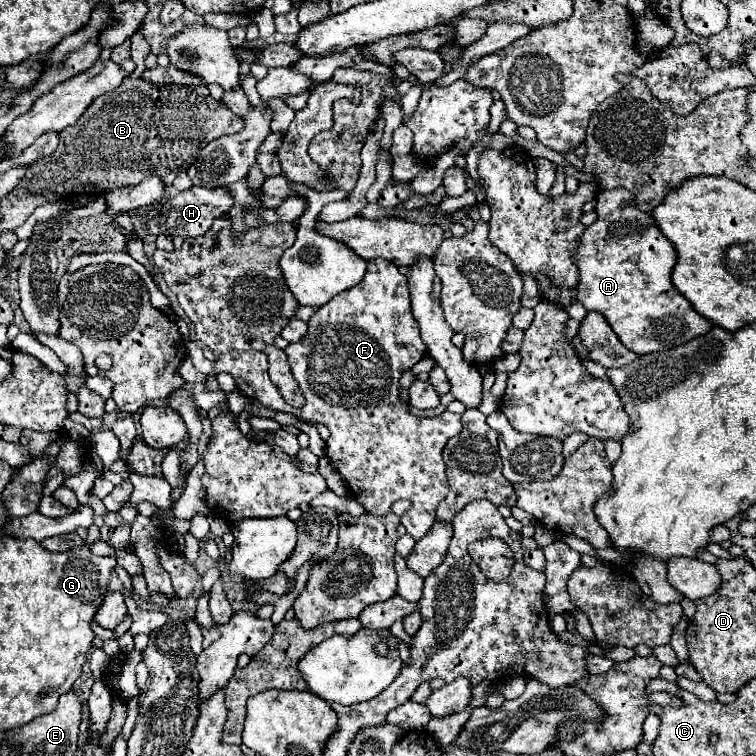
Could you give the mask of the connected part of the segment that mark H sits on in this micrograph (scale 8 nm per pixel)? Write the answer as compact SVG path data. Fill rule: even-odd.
M193 186L173 198L169 198L165 202L165 212L153 216L147 224L147 230L153 234L153 236L159 236L159 234L167 234L167 236L181 236L181 238L195 238L195 236L201 236L205 230L211 228L213 220L217 216L225 216L229 214L229 210L233 208L235 200L229 192L229 188L215 188L215 190L207 190L207 188L201 188L201 186Z

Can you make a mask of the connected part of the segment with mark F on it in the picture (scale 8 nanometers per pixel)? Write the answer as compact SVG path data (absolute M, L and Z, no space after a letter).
M373 258L373 260L369 260L369 262L367 262L365 278L363 278L357 286L353 286L353 288L349 288L349 290L337 294L333 300L329 300L327 304L323 304L323 306L317 310L317 314L309 320L309 330L307 330L307 334L303 336L303 340L299 340L299 342L295 342L295 344L289 344L287 356L289 356L289 366L291 366L291 370L293 370L293 376L295 376L295 380L299 382L299 388L301 388L301 392L303 392L303 396L305 396L305 400L307 400L307 402L305 402L305 408L299 408L299 410L287 406L287 404L283 402L279 390L275 390L275 386L271 384L268 374L268 357L267 354L263 354L263 352L257 352L257 350L247 350L247 352L235 350L235 352L229 352L229 354L221 354L221 356L213 362L213 370L215 370L217 374L219 374L219 372L231 374L231 376L235 378L235 382L237 382L237 390L239 390L241 394L245 394L247 398L257 400L259 404L263 404L263 406L267 406L267 408L271 410L287 412L287 414L291 414L291 416L295 416L295 418L299 418L299 420L303 420L305 424L311 424L311 426L325 424L325 426L329 428L329 432L331 432L331 436L329 436L329 440L327 440L327 456L329 456L329 460L335 464L335 468L339 470L339 474L343 476L343 480L347 482L347 488L349 488L351 496L353 496L357 502L361 502L361 504L365 506L367 512L371 512L371 514L375 514L375 516L389 514L389 512L391 512L391 504L393 504L395 500L401 500L401 498L411 500L411 508L401 516L401 524L407 528L407 534L409 534L409 536L413 536L415 540L421 540L421 538L431 530L431 526L435 524L435 510L437 510L437 504L439 504L439 502L447 496L447 492L449 492L447 476L445 476L445 464L443 464L441 452L443 452L447 440L449 440L451 436L457 436L457 434L461 432L461 418L459 418L457 414L451 414L449 410L445 410L439 418L421 418L421 416L411 414L409 408L407 408L407 404L403 404L403 402L399 400L399 392L397 392L397 390L401 388L401 386L399 386L401 374L407 372L409 368L413 368L413 366L425 356L425 344L423 344L423 340L421 340L421 336L419 336L419 324L417 324L417 320L411 316L409 286L407 286L407 282L405 282L405 276L397 270L395 264L391 264L391 262L383 260L383 258Z

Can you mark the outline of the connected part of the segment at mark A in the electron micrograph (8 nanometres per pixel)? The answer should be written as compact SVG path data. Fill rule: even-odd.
M625 188L599 190L595 200L599 200L599 218L585 228L575 254L579 268L577 290L585 294L583 306L601 312L619 340L635 354L667 350L709 332L713 322L697 314L691 302L671 282L677 252L671 240L659 230L651 212L641 212L631 202L633 194ZM621 202L629 204L621 208Z

